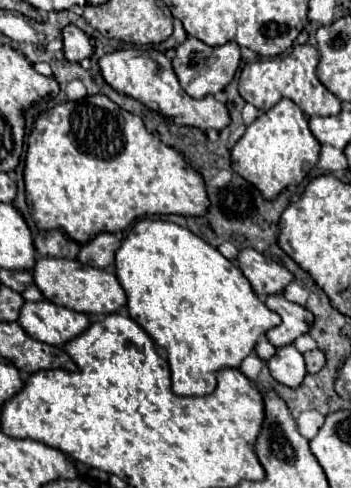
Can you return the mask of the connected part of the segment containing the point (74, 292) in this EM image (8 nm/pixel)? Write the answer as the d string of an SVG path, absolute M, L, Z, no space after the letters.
M38 258L32 274L44 298L58 306L84 312L90 316L106 316L126 306L126 292L120 286L118 278L102 268L82 266L78 260L66 260L66 258Z

